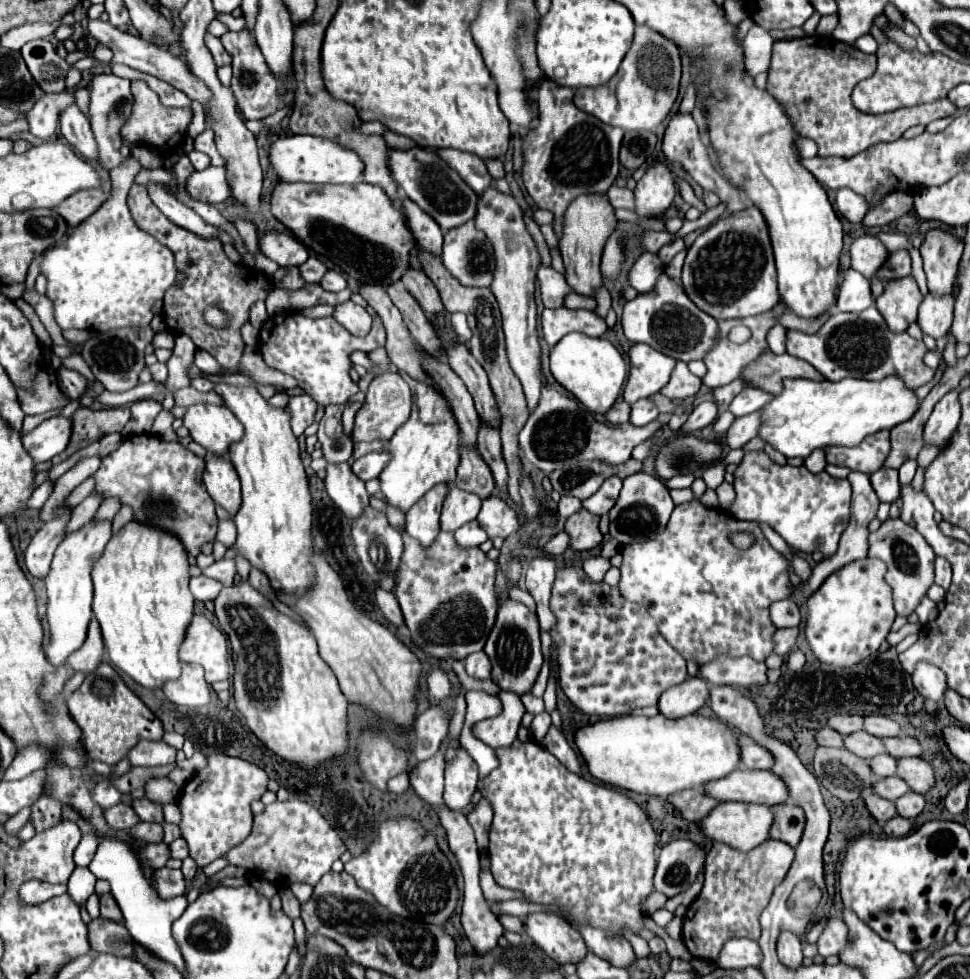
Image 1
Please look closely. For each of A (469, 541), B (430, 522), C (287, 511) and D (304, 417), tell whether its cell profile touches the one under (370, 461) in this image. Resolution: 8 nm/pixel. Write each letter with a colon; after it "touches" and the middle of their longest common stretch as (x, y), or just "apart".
A: apart
B: apart
C: apart
D: apart

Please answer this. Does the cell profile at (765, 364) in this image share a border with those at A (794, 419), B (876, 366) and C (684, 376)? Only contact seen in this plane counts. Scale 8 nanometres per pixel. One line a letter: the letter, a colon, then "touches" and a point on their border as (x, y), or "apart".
A: touches (796, 377)
B: touches (806, 362)
C: apart

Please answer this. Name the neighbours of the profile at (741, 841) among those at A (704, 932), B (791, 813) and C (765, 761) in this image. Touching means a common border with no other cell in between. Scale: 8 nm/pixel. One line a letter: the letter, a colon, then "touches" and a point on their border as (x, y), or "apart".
A: touches (740, 849)
B: touches (773, 821)
C: apart

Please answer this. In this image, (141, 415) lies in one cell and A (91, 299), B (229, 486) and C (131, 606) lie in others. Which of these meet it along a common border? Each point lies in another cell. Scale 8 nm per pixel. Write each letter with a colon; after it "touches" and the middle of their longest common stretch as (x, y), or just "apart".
A: apart
B: apart
C: apart

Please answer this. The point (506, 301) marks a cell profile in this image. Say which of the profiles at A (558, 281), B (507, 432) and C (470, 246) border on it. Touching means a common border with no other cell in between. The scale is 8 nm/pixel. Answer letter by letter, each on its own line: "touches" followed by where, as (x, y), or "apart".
A: touches (536, 273)
B: touches (506, 351)
C: touches (493, 249)

